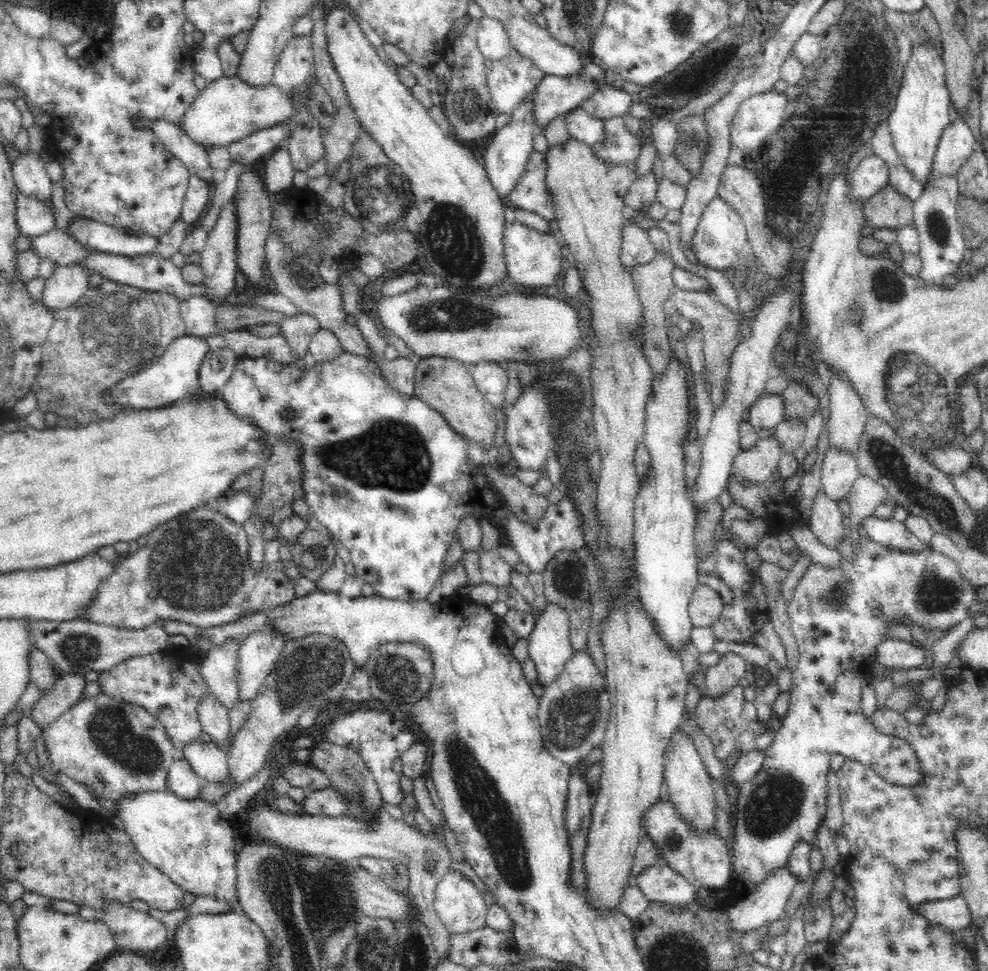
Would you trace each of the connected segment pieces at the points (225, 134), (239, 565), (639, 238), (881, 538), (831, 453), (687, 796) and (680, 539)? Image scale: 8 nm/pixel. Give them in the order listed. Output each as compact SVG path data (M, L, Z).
M222 75L210 81L200 91L180 120L180 127L190 139L202 146L228 146L256 130L270 128L275 124L284 124L298 112L298 104L272 82L264 88L256 88L236 76Z
M213 504L202 505L198 509L192 509L190 512L181 514L171 522L164 523L156 528L154 531L147 535L147 543L144 548L134 547L128 554L120 556L115 563L112 574L109 574L106 578L102 579L100 586L98 586L94 602L87 602L88 620L94 623L106 624L113 627L120 626L122 628L140 629L145 626L155 623L158 618L167 620L179 620L180 622L187 622L188 626L222 626L228 622L234 622L242 616L244 613L252 614L252 612L260 610L272 610L273 607L280 606L290 602L297 596L294 595L294 581L290 579L283 570L278 570L273 566L264 563L259 571L254 571L252 567L252 559L249 558L250 540L248 534L244 531L244 526L235 524L230 521L226 515L222 515Z
M626 224L622 231L621 258L627 270L634 270L634 267L648 264L654 260L657 250L652 244L646 229L636 224Z
M866 517L863 528L868 532L869 538L872 538L872 542L885 544L890 548L912 550L912 548L926 548L928 546L914 534L911 534L904 523L892 518Z
M829 446L822 462L821 488L832 500L848 497L852 485L861 476L858 458L844 450Z
M677 728L669 739L664 752L664 782L674 802L676 811L684 815L696 829L709 829L716 826L716 799L710 783L710 775L701 756L687 731Z
M672 358L668 364L668 370L664 378L650 379L650 396L645 405L645 434L644 444L650 455L649 470L640 480L640 490L634 496L634 559L636 573L638 573L638 593L642 597L642 603L646 605L648 613L655 621L655 626L663 633L663 638L680 653L682 644L691 642L690 632L694 627L690 620L688 606L690 598L696 587L700 584L698 580L695 544L695 508L690 499L690 488L686 483L684 475L684 446L688 442L688 380L684 366Z

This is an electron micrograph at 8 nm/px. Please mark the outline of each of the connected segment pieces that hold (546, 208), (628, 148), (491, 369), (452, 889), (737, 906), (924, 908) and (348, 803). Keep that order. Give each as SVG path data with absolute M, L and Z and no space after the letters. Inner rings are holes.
M533 150L528 157L523 177L505 201L514 209L530 210L548 221L554 220L556 213L548 203L544 176L544 154Z
M622 117L605 121L603 139L591 147L604 161L630 163L640 156L643 139L640 134L628 133Z
M478 362L468 364L468 372L472 375L478 391L496 409L505 409L505 392L509 384L506 369L500 367L498 362Z
M449 871L436 885L433 901L437 917L450 936L485 928L487 906L476 886L458 872Z
M786 865L772 873L754 893L728 904L729 928L737 934L748 934L760 926L769 926L780 919L799 879Z
M960 895L947 900L918 904L916 911L918 915L922 915L923 918L944 930L956 932L970 927L969 907Z
M328 741L315 742L310 748L307 763L313 764L324 773L328 777L328 787L336 790L337 796L342 796L345 800L344 816L362 820L364 824L378 821L383 808L383 798L375 776L356 751Z

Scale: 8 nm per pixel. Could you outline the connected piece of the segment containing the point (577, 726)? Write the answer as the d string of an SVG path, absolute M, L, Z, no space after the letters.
M588 650L577 651L572 658L565 662L565 668L561 674L552 680L541 692L539 692L538 718L541 735L547 751L562 763L575 766L586 758L592 749L598 744L602 745L606 730L608 730L608 719L611 710L611 702L607 687L608 681L605 674L596 667L594 658Z

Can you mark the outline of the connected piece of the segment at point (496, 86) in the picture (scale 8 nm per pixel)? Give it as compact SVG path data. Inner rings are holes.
M516 49L502 60L494 61L488 69L487 85L498 112L510 114L524 97L534 92L544 75Z

